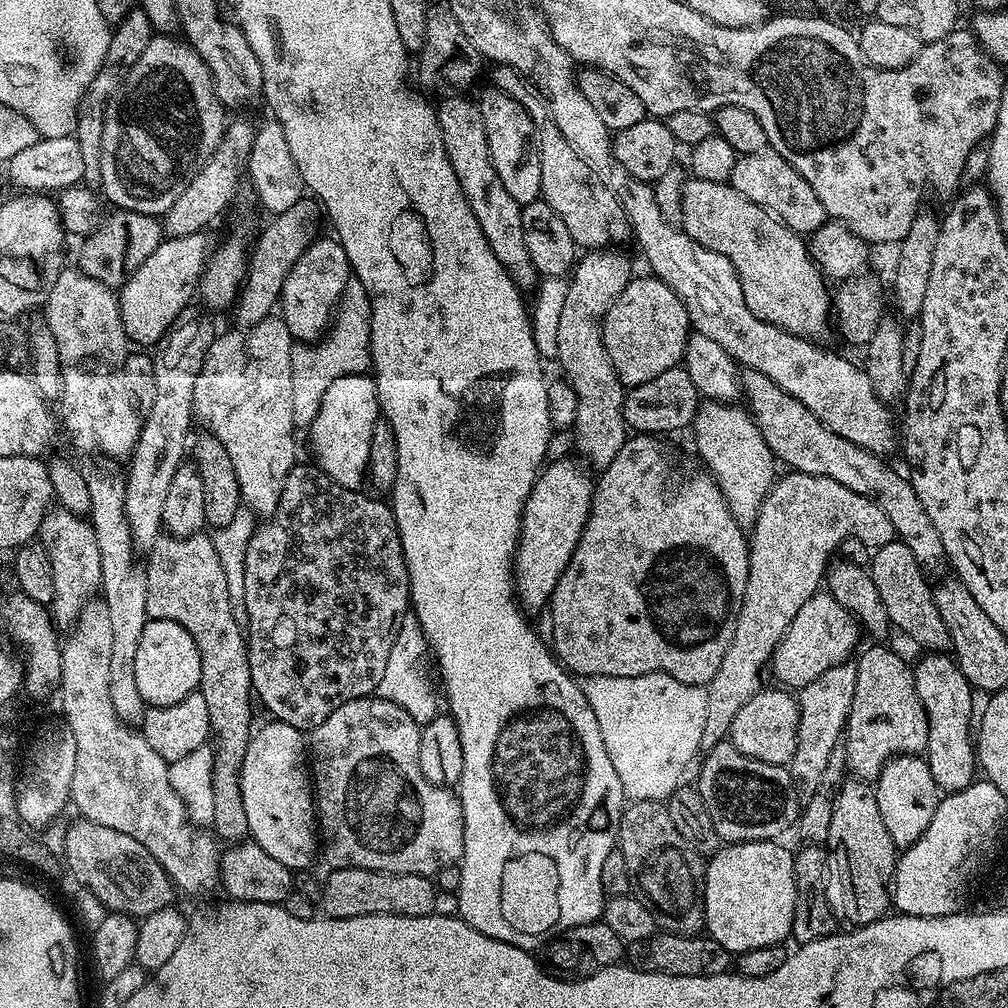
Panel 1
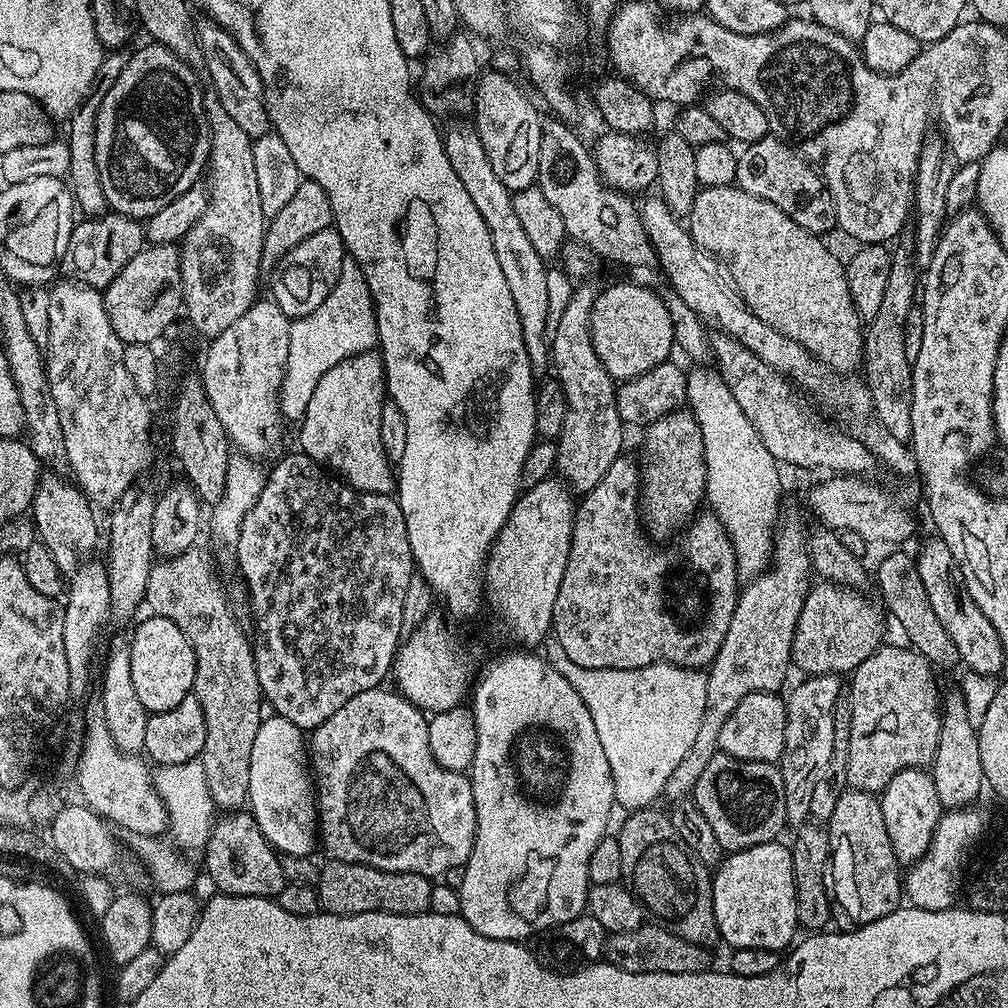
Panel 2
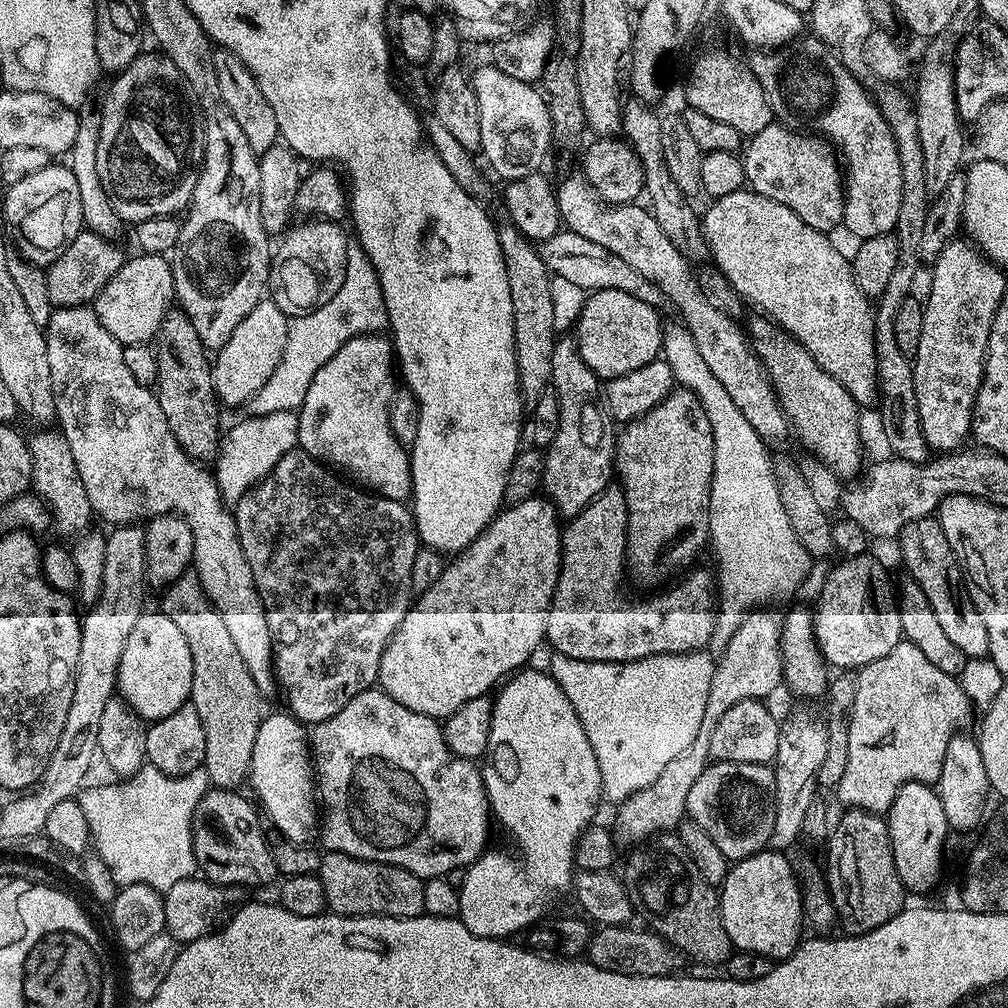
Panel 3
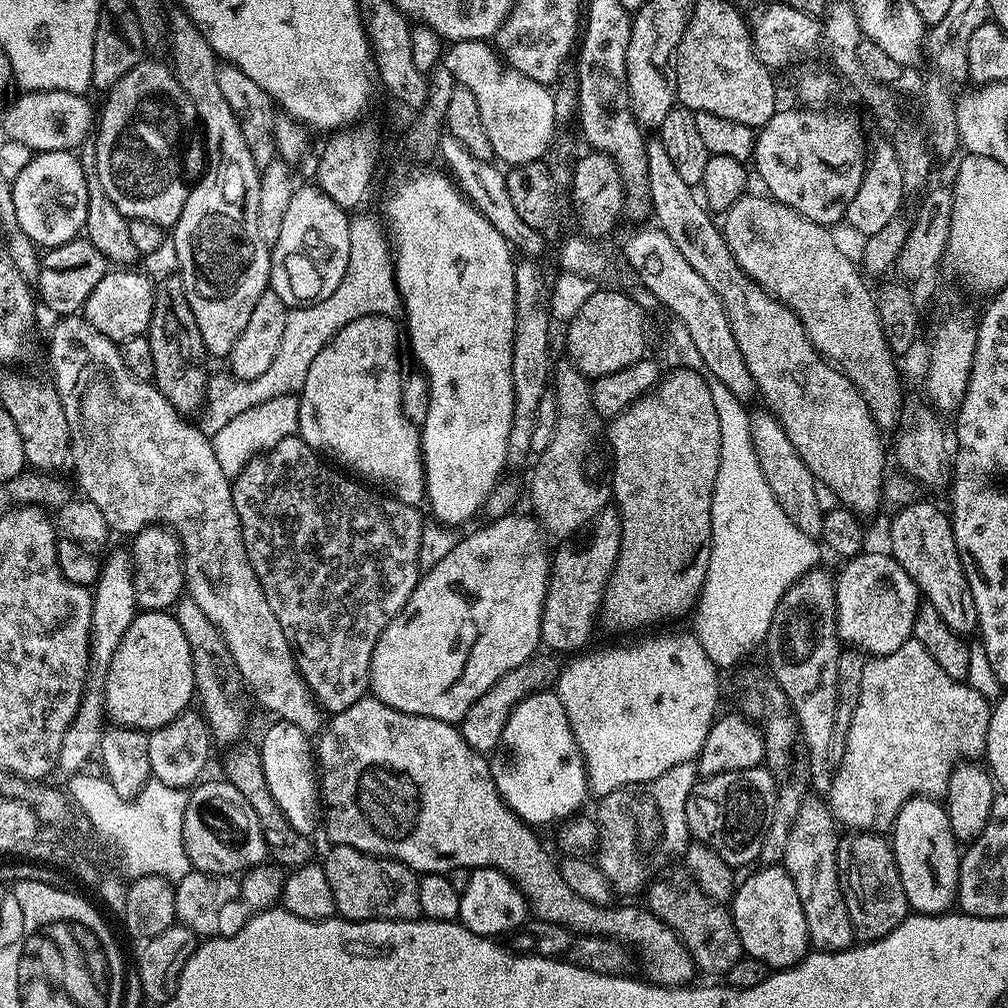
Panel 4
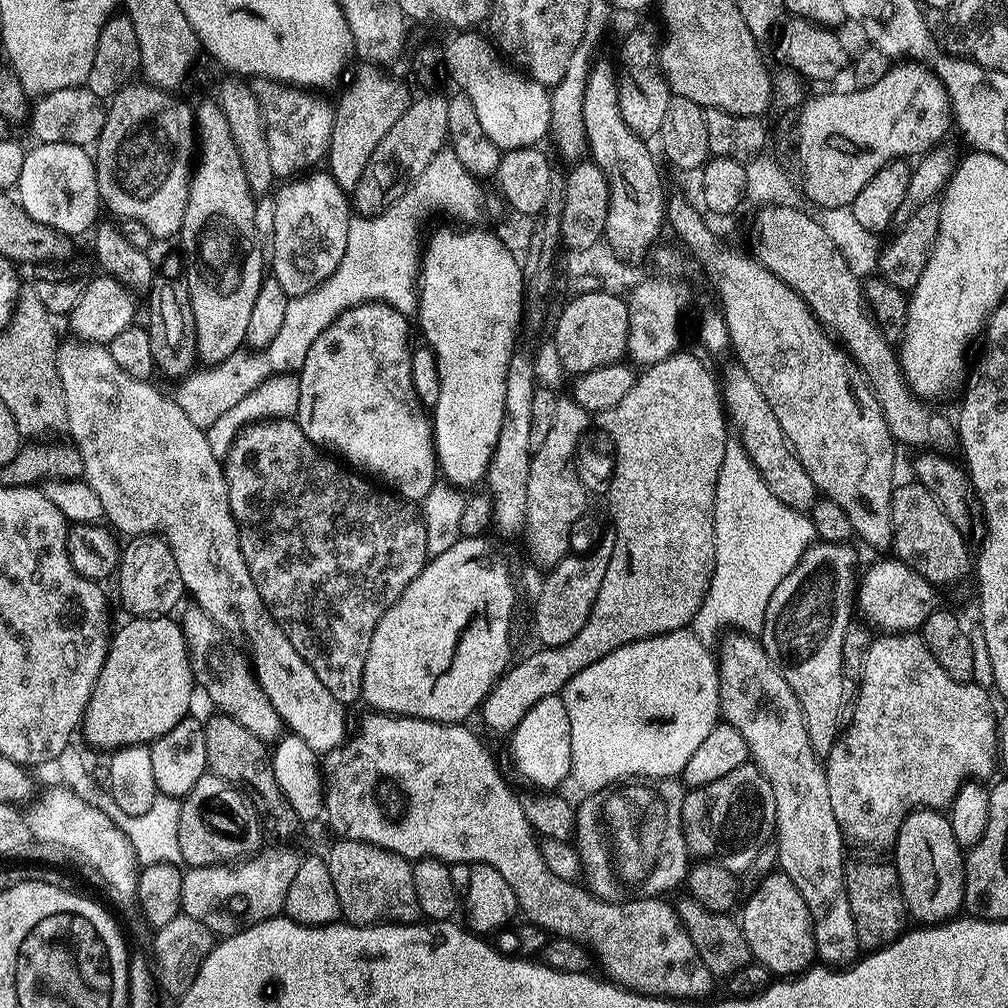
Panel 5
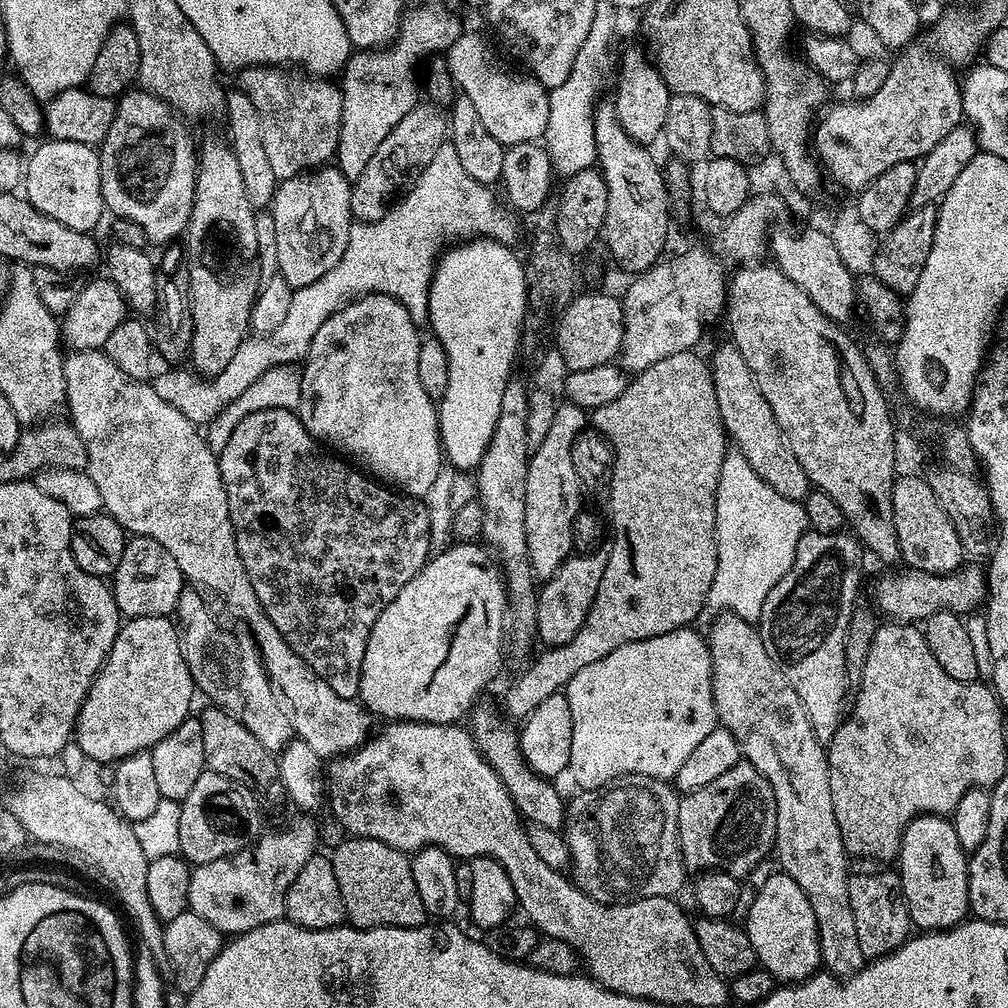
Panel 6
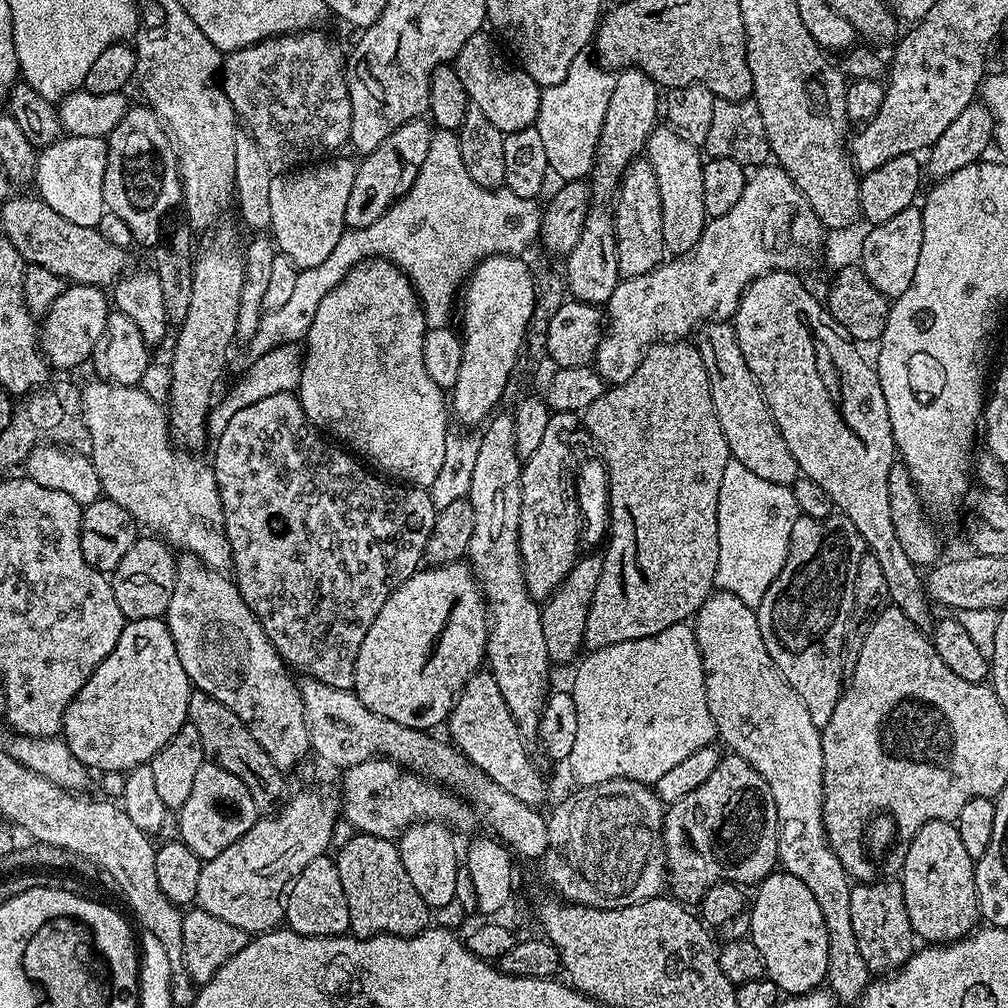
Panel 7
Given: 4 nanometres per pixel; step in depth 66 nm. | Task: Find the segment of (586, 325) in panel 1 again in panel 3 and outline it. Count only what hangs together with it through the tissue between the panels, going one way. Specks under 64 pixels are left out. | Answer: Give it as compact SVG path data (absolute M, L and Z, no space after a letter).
M571 335L557 339L550 370L550 388L558 398L560 425L554 442L544 452L542 492L561 517L571 518L613 483L617 433L612 432L613 421L602 403L602 381L582 362L582 354Z

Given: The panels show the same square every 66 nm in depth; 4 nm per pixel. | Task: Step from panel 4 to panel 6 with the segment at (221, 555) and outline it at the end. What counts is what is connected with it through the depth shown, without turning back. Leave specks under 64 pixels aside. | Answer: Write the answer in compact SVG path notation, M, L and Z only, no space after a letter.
M102 350L90 352L69 351L64 357L64 377L66 378L66 412L72 415L70 423L86 446L86 454L88 455L86 471L94 482L94 486L98 486L98 494L102 494L103 511L107 515L114 517L124 527L125 533L132 536L149 536L154 538L154 542L166 546L166 550L170 550L170 554L174 554L174 562L178 562L178 570L182 570L185 581L189 585L195 586L205 593L213 592L230 611L240 612L241 618L248 623L249 629L247 628L247 631L252 639L255 640L256 649L260 651L260 657L264 663L264 672L268 676L268 681L276 689L288 715L292 718L295 735L299 739L304 740L306 746L310 746L310 750L314 750L314 754L318 754L321 758L335 758L344 755L346 752L355 752L370 735L370 729L368 729L369 713L356 700L338 698L338 694L334 694L334 690L330 690L330 686L326 686L326 682L322 682L322 678L318 678L318 674L314 674L314 670L310 670L310 666L306 662L302 662L302 658L298 658L298 654L294 654L294 650L290 650L286 638L282 638L282 634L278 634L278 626L274 626L274 622L270 622L270 618L262 610L262 606L258 602L258 594L254 594L254 586L250 586L250 578L246 574L246 566L242 566L242 558L238 554L238 546L235 542L235 528L232 525L230 510L226 502L226 486L222 482L217 453L212 451L212 447L210 447L207 439L202 435L201 429L197 425L191 424L170 401L158 398L158 394L152 389L151 383L132 380L126 374L122 374L122 370L118 370L118 366L114 366L114 362L110 362L110 358Z

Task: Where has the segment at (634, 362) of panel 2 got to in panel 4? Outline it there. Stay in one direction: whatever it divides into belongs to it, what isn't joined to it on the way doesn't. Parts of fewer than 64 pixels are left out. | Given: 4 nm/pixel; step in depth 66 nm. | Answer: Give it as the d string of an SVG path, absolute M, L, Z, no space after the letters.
M598 290L593 296L586 298L582 310L578 310L578 314L574 314L574 318L567 321L566 328L568 333L564 336L564 344L568 347L567 359L571 360L572 365L583 376L595 378L614 374L618 370L626 370L626 366L634 362L645 359L644 347L648 344L648 332L644 329L644 312L624 292Z

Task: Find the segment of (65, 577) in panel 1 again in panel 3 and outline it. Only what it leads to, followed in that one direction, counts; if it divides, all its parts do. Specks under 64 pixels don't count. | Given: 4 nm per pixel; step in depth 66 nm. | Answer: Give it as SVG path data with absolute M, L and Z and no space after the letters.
M36 430L28 440L28 449L32 455L30 488L48 505L54 528L60 532L72 532L71 534L83 533L91 525L88 523L94 520L94 513L90 498L86 498L86 486L82 486L82 478L78 478L74 454L70 454L70 442L66 442L63 432L59 430Z

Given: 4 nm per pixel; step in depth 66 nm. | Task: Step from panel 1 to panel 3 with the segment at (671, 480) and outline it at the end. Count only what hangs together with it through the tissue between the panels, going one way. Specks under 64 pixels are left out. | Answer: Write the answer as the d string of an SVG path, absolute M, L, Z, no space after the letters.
M610 486L563 525L560 573L544 631L547 643L566 658L586 662L634 662L654 654L707 649L718 611L718 584L713 573L696 566L681 584L649 600L628 601L624 597L627 559L628 507L624 489Z

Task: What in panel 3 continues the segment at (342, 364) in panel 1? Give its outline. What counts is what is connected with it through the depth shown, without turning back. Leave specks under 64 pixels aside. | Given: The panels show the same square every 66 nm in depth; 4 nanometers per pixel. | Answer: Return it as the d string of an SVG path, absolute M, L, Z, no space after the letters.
M349 243L348 261L344 271L344 284L329 300L319 304L314 311L303 312L301 316L294 316L289 319L286 350L282 350L282 358L278 362L278 366L274 366L274 374L270 374L270 378L266 378L264 385L248 399L246 405L247 415L265 416L278 410L296 412L306 398L306 390L310 390L310 382L314 378L314 374L318 374L318 370L322 370L322 366L326 366L326 362L330 362L330 358L334 358L334 354L338 354L338 350L346 342L350 342L350 338L379 333L387 323L386 306L384 305L382 290L380 289L374 266L368 261L368 256L365 252L360 249L359 243Z

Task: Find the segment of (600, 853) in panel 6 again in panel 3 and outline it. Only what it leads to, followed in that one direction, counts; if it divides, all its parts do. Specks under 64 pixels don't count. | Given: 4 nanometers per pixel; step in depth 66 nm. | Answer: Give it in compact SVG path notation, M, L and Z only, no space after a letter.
M768 610L747 612L728 645L719 653L720 660L718 656L714 678L710 678L710 694L706 694L706 714L694 742L690 742L690 746L686 746L686 750L682 750L674 762L667 764L666 770L662 770L662 774L658 774L650 786L628 796L617 807L620 809L616 812L614 836L621 845L640 846L657 834L671 833L685 819L690 786L698 782L698 774L702 774L710 763L710 734L718 718L722 718L722 714L726 714L726 710L738 702L763 697L763 692L772 692L776 687L781 687L784 679L784 663L780 653L782 616L779 611L764 611Z

